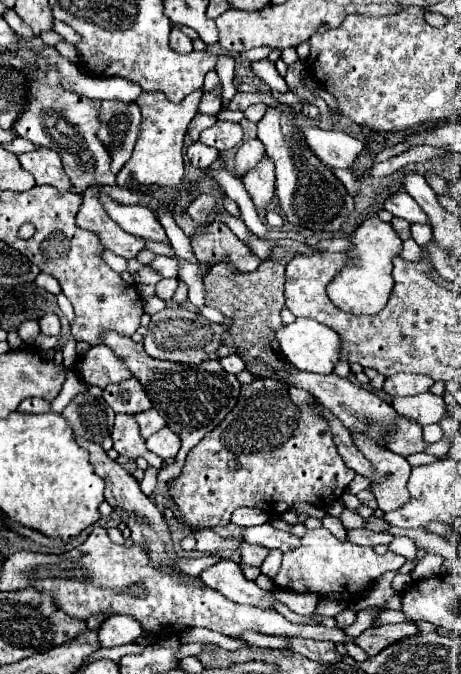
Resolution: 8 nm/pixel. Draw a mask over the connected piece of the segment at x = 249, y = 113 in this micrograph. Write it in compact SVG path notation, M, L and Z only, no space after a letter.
M252 104L252 106L248 106L246 110L244 110L244 114L246 114L246 118L250 120L250 122L260 122L262 118L264 118L264 114L266 114L266 104Z

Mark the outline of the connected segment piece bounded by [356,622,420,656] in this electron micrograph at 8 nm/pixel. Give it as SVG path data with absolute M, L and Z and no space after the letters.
M400 622L400 624L386 624L380 628L368 628L364 630L358 638L356 644L366 650L368 656L376 656L378 652L382 652L388 644L394 644L398 640L410 638L420 634L418 626L414 622Z

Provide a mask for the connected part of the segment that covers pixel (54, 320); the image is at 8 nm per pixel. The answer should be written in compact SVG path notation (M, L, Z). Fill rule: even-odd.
M44 314L40 320L40 330L42 334L48 334L48 336L60 336L60 320L56 314Z

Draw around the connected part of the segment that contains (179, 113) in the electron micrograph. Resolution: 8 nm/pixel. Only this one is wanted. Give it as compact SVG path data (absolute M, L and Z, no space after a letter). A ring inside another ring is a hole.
M196 90L190 96L186 96L182 102L172 102L166 98L166 94L162 92L142 92L136 98L136 104L142 110L142 124L140 124L140 134L136 140L136 146L132 150L130 160L124 164L124 168L120 170L118 178L118 186L150 186L150 184L158 184L158 186L178 186L184 178L184 158L182 158L182 146L184 146L184 136L186 136L186 128L190 124L190 120L198 114L198 106L200 106L200 98L202 98L204 90Z

